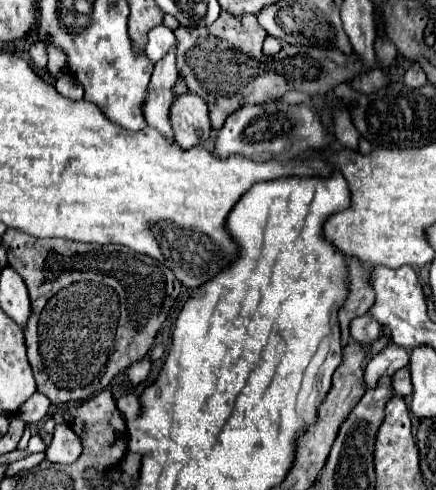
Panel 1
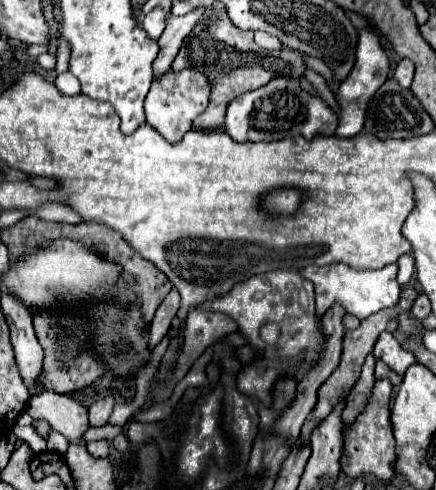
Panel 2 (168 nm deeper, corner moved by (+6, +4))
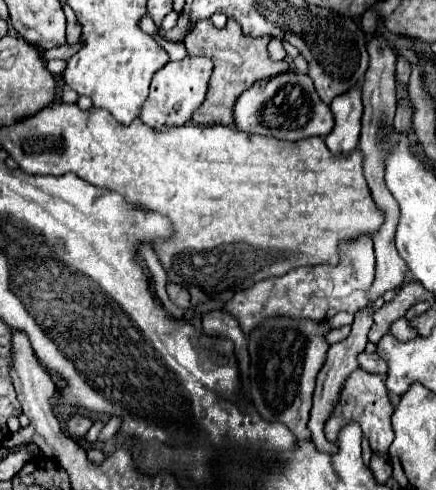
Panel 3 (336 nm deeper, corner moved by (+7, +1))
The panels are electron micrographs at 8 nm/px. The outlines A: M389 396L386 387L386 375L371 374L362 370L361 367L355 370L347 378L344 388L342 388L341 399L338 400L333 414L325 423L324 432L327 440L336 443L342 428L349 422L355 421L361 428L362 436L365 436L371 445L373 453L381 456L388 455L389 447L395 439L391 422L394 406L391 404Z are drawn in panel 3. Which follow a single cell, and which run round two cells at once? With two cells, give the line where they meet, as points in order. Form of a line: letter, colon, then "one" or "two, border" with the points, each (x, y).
A: one

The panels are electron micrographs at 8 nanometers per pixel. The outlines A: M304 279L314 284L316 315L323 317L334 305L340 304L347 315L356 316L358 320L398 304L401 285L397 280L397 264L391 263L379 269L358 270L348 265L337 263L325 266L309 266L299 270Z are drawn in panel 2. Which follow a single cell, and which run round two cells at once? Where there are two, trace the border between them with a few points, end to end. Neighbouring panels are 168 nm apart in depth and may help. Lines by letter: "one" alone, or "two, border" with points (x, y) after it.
A: one

